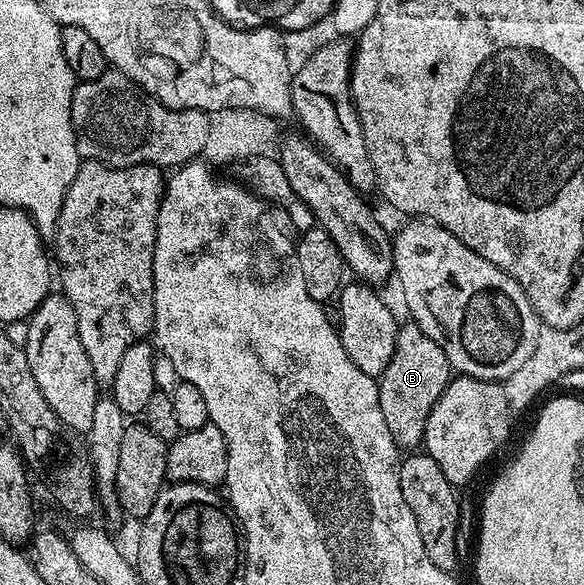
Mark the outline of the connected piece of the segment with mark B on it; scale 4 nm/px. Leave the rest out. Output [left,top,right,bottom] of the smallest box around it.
[377,320,451,448]

